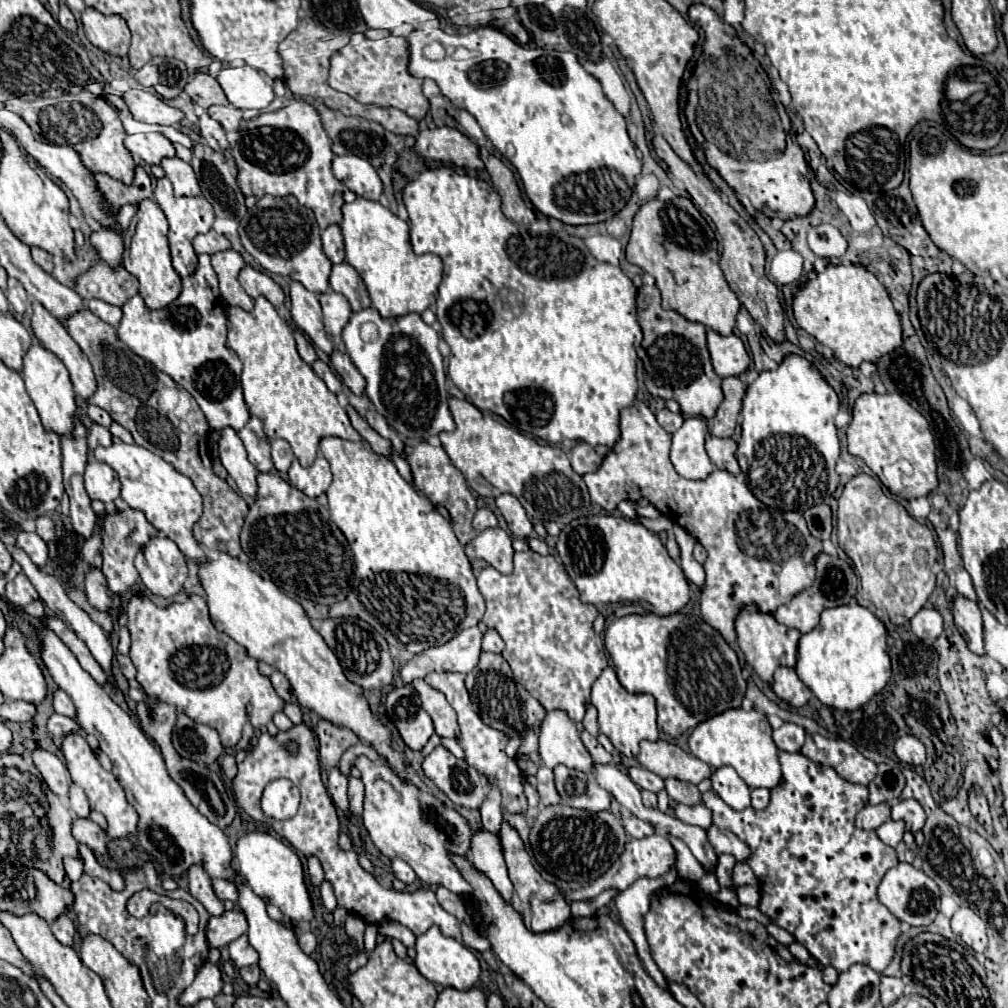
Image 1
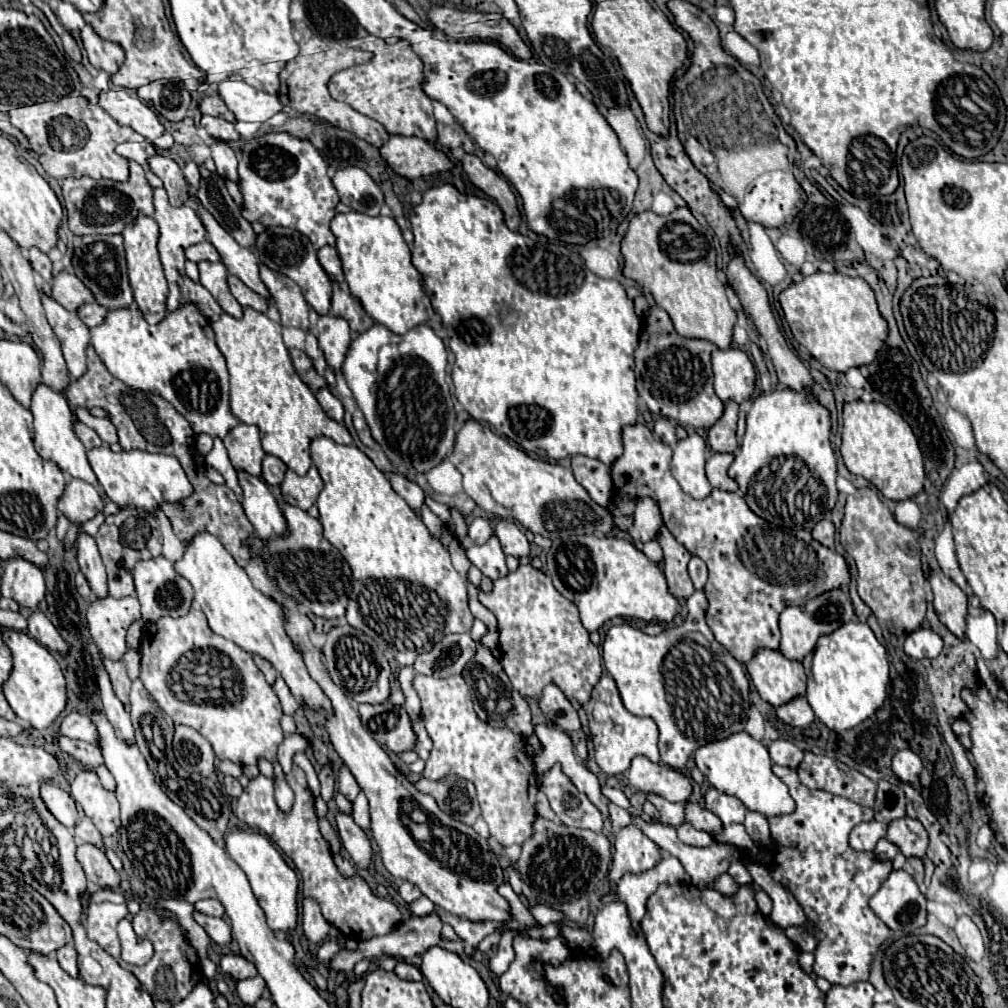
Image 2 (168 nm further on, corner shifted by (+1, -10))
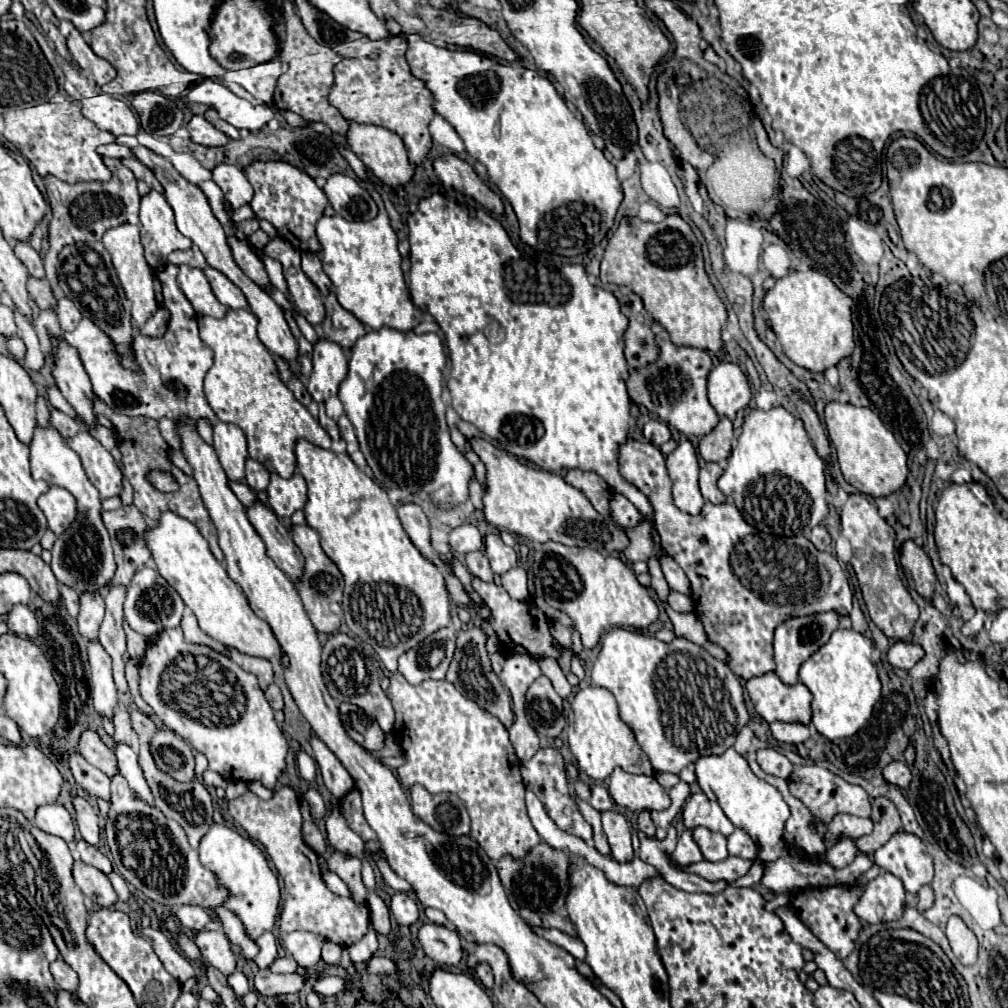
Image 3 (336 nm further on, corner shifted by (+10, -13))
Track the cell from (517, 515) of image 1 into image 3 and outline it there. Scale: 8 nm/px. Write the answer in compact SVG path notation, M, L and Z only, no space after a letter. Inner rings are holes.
M488 534L484 538L484 544L486 544L486 556L496 574L504 574L518 564L518 552L506 546L498 534Z

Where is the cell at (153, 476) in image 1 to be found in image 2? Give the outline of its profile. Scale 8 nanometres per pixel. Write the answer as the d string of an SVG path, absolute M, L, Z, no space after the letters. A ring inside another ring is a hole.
M107 445L87 451L89 463L105 489L107 497L121 507L143 507L145 511L155 511L161 501L181 501L193 493L193 487L181 467L181 463L171 455L147 453L147 451L111 451Z

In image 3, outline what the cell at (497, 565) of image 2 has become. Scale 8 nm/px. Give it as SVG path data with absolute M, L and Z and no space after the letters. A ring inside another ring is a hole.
M478 550L478 552L468 552L468 554L464 556L464 564L468 566L468 570L470 570L474 576L478 576L478 578L482 578L482 580L486 580L486 582L492 582L492 580L494 580L494 572L492 572L490 562L488 562L488 558L486 558L486 554L484 554L482 550Z

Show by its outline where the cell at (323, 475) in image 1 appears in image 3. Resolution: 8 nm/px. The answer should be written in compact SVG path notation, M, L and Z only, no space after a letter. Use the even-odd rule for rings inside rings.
M276 472L270 476L270 486L266 490L268 504L276 512L278 518L288 520L296 510L304 508L308 500L306 480L300 476L300 472L294 472L292 478L284 480Z

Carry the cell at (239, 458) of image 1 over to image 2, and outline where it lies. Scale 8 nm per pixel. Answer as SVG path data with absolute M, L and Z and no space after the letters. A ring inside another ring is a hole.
M239 471L239 483L243 487L243 511L253 523L255 533L267 543L275 537L287 535L287 521L281 507L277 505L267 483L259 477L249 477L249 473Z

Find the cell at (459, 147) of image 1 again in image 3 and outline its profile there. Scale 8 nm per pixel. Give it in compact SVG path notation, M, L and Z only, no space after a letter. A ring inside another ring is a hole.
M350 122L350 130L348 130L346 140L350 144L350 150L364 162L364 166L368 170L374 172L374 176L380 182L384 182L388 186L400 186L400 184L406 184L406 182L412 180L412 176L416 172L416 166L410 162L408 152L404 148L404 142L394 132L390 132L386 128L380 128L380 126Z

